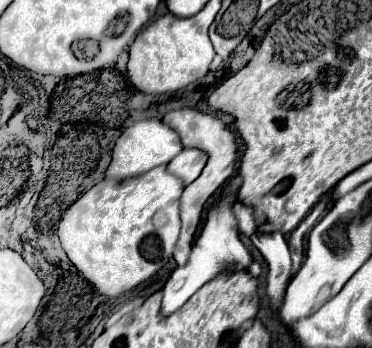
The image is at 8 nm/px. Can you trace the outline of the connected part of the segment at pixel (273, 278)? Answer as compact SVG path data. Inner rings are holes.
M251 234L253 246L261 252L267 262L267 296L271 298L273 310L279 310L283 290L291 278L291 256L283 234Z

